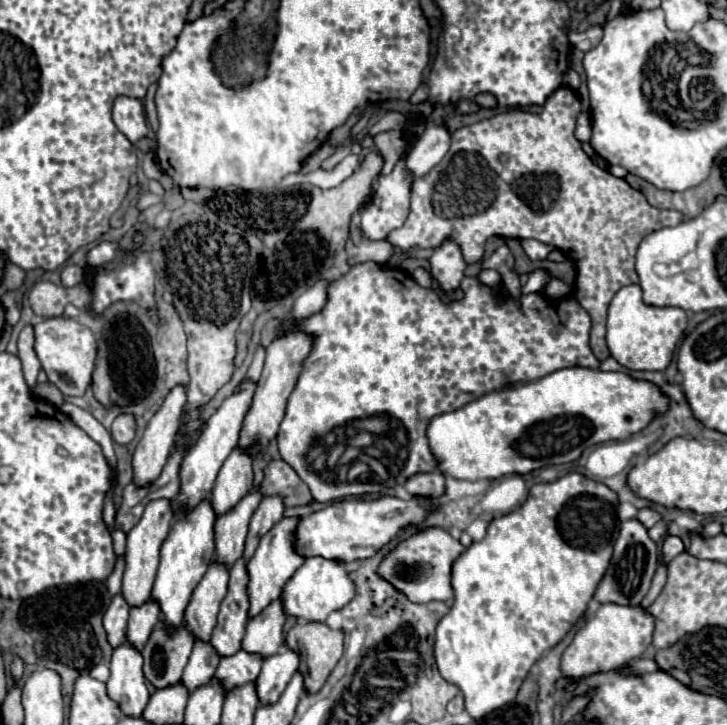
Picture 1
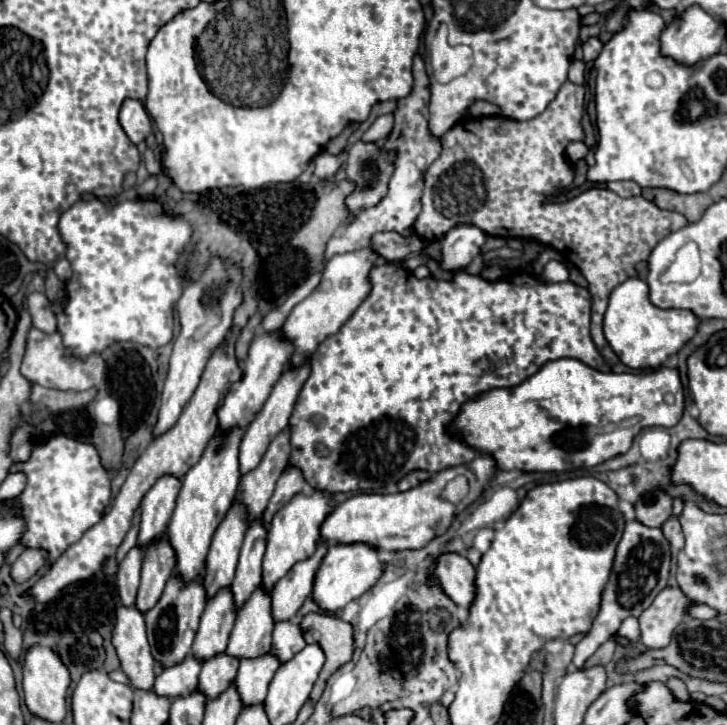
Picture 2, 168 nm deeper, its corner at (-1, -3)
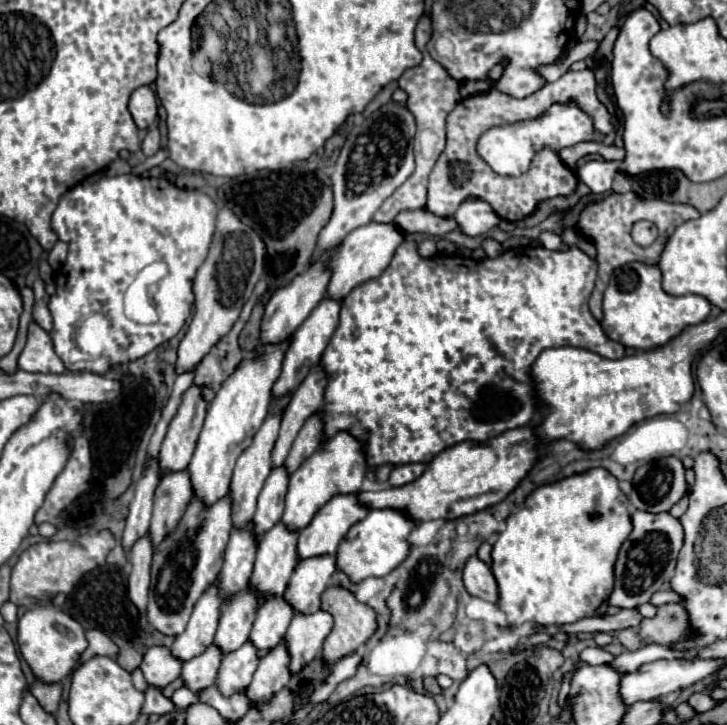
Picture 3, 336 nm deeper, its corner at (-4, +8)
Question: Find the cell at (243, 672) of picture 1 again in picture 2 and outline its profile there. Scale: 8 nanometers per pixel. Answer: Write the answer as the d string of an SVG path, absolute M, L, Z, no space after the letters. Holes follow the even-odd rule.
M259 585L237 611L227 653L237 659L259 657L267 653L271 649L273 625L275 621L271 615L271 591Z

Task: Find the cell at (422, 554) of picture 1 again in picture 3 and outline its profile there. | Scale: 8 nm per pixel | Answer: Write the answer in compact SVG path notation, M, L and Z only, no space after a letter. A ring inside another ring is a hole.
M470 556L466 566L464 566L464 588L468 594L482 598L486 602L496 602L498 600L498 588L494 584L494 576L490 572L490 566L484 564L478 556Z

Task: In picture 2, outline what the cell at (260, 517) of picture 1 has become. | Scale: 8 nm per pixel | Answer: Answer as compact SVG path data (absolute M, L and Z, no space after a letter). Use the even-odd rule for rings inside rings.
M289 465L289 467L283 471L283 475L279 477L277 487L275 487L275 493L273 493L269 505L267 505L265 513L263 513L265 525L271 523L275 511L279 511L293 495L297 495L297 493L303 489L303 485L305 485L305 477L303 477L303 473L299 471L299 467Z

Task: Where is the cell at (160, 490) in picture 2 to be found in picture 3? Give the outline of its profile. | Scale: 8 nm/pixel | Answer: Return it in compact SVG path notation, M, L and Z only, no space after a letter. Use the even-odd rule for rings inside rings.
M190 386L190 390L182 396L182 406L170 422L168 434L162 442L162 450L158 456L160 478L170 472L182 472L188 468L198 434L204 424L206 408L208 404L202 400L200 388Z

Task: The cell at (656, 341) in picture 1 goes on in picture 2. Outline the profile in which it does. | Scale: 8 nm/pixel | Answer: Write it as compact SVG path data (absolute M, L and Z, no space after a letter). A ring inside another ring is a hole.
M631 277L609 295L609 307L605 311L603 331L611 349L631 369L661 367L667 363L695 333L699 319L687 309L659 309L649 299L649 287L645 279Z

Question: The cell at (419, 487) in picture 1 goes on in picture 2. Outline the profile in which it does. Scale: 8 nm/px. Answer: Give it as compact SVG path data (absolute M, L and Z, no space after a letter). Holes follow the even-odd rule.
M411 471L409 475L405 475L405 477L397 483L397 487L399 487L399 491L407 491L407 489L413 489L413 487L417 487L419 483L427 481L429 477L431 477L431 473L427 473L427 471Z

